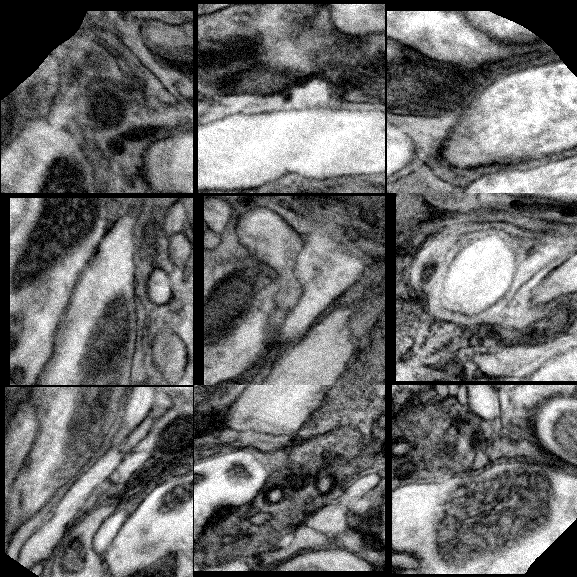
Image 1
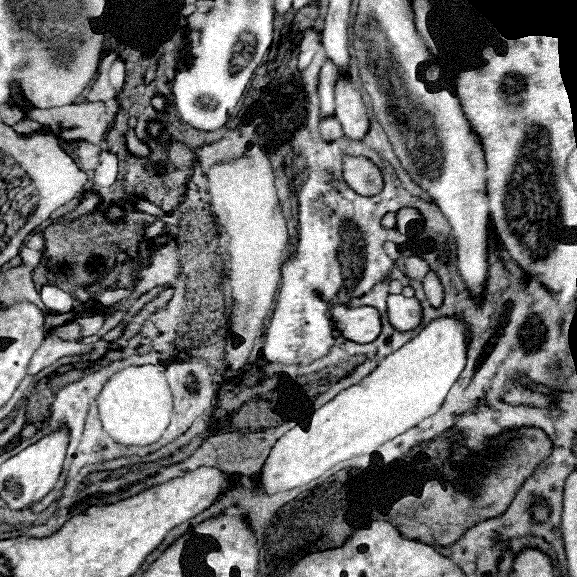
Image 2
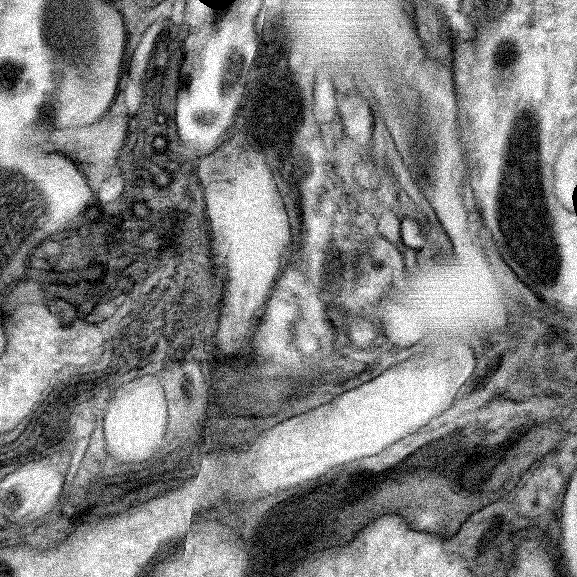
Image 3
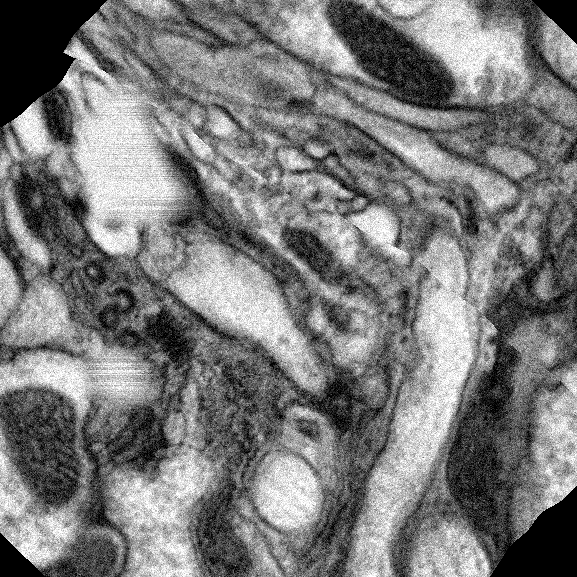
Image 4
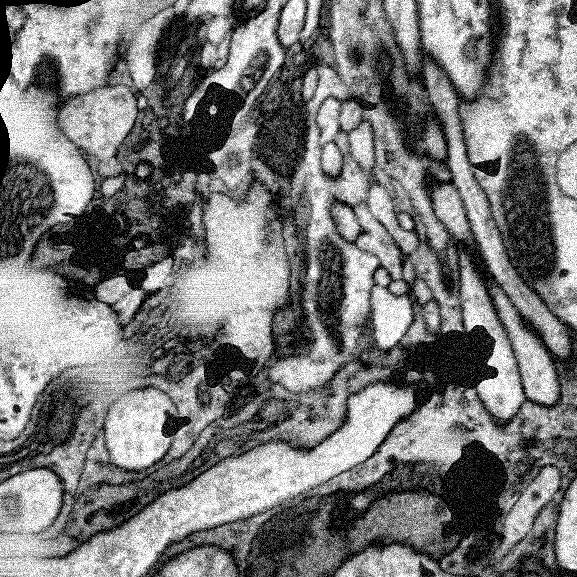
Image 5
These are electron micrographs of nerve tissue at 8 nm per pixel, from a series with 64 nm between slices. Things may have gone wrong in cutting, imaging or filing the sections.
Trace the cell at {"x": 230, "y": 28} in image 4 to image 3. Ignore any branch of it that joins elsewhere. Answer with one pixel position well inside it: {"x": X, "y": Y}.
{"x": 435, "y": 33}

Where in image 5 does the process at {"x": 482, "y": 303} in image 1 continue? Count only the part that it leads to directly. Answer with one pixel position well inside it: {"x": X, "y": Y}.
{"x": 139, "y": 427}

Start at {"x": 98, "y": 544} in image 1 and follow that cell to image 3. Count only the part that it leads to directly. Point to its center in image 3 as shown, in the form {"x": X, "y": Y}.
{"x": 272, "y": 0}

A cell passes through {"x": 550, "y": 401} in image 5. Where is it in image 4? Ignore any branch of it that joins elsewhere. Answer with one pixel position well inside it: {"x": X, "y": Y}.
{"x": 517, "y": 164}

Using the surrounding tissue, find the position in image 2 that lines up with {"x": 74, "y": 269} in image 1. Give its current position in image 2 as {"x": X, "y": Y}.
{"x": 499, "y": 166}

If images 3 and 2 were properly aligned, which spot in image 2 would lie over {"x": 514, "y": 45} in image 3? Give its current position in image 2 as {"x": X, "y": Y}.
{"x": 520, "y": 79}

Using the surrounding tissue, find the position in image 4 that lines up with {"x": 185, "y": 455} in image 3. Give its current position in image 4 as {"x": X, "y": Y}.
{"x": 342, "y": 472}

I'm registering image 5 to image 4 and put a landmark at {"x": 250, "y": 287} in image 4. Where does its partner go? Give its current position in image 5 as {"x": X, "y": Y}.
{"x": 262, "y": 250}

